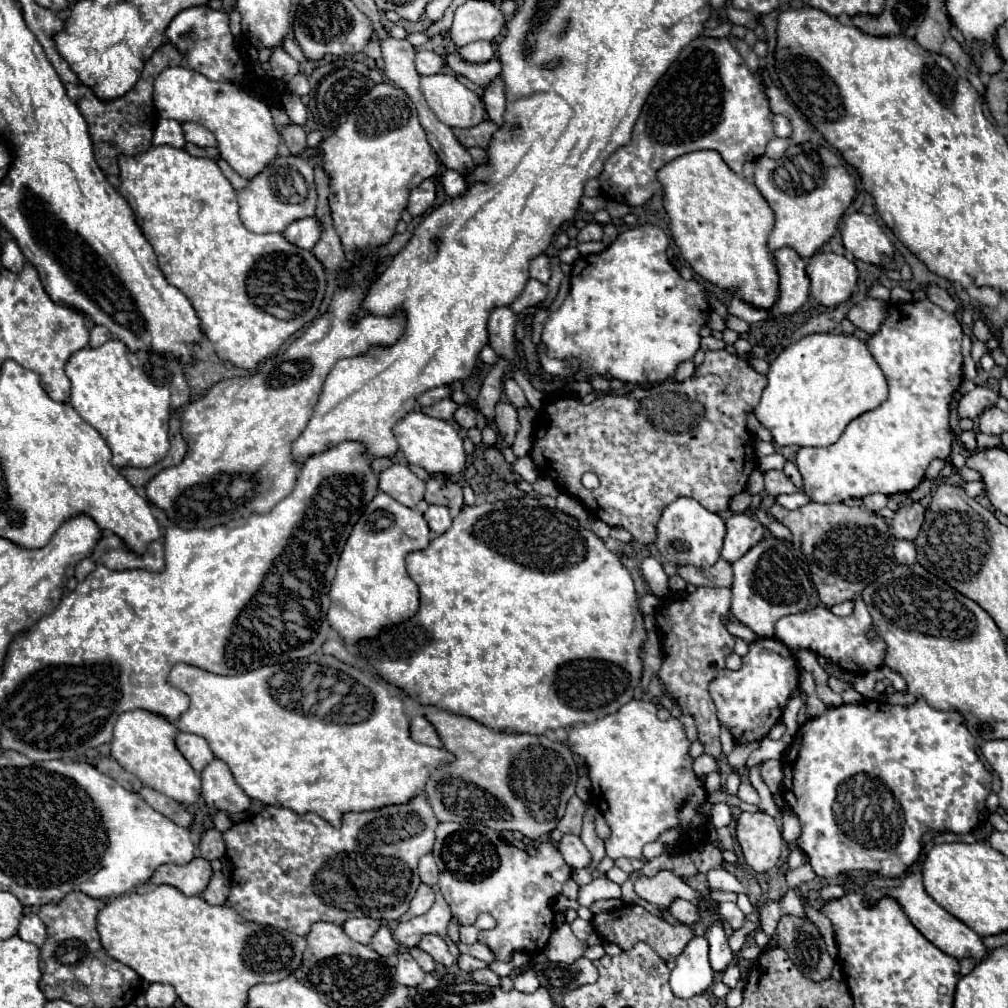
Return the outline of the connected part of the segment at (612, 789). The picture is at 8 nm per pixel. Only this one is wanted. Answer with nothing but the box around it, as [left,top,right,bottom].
[568,699,708,859]

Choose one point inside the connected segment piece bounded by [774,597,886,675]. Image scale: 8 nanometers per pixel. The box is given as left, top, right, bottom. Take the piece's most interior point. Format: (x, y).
(844, 640)

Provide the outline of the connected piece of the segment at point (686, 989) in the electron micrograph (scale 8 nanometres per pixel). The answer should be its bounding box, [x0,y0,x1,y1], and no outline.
[670,937,714,999]

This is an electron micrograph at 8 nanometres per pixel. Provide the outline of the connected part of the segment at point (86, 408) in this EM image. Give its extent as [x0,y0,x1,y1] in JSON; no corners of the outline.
[66,339,170,467]

